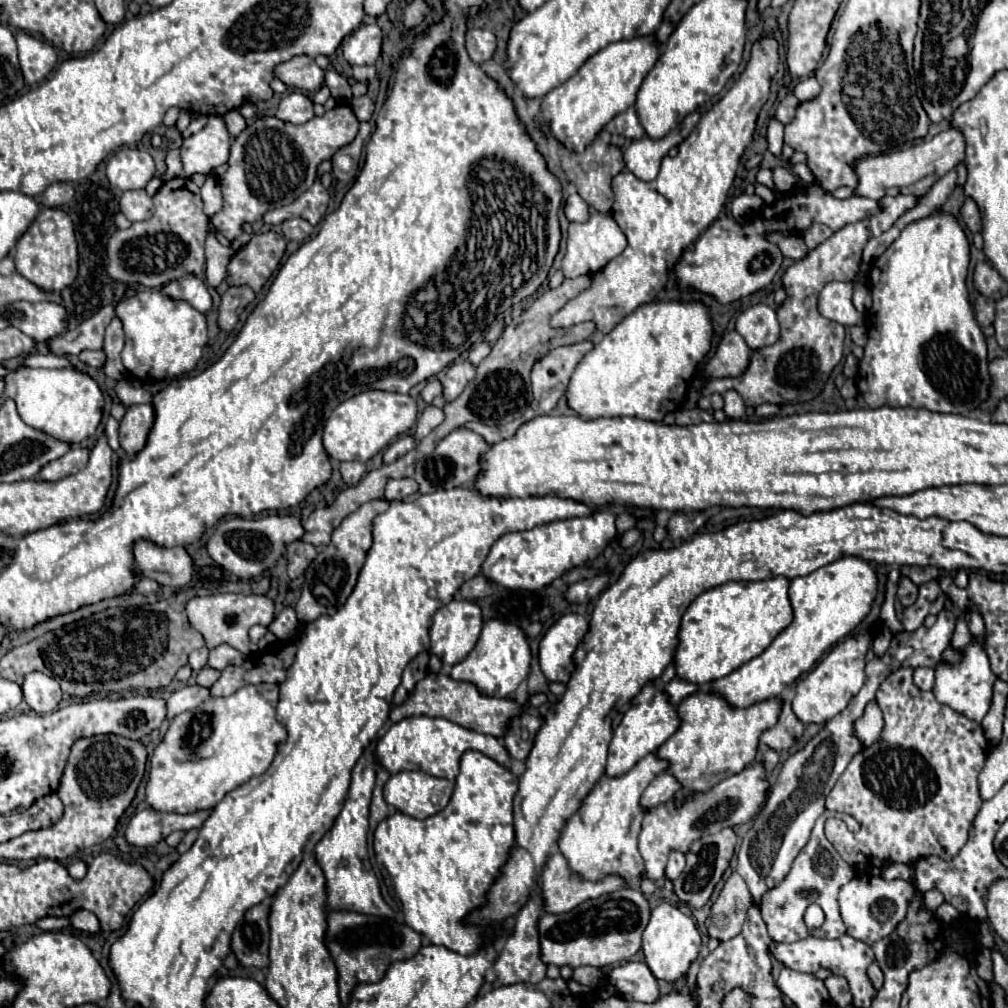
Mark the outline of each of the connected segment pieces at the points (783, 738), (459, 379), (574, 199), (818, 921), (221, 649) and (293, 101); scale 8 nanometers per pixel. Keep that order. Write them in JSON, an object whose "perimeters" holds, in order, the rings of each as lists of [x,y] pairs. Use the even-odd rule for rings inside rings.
{"perimeters":[[[[785,701],[777,725],[761,735],[761,743],[765,743],[773,751],[787,751],[795,745],[797,739],[801,739],[801,735],[803,735],[803,723],[799,723],[795,713],[791,711],[791,703]]],[[[461,359],[457,363],[453,363],[449,367],[449,371],[445,373],[443,379],[443,395],[447,401],[455,399],[461,395],[461,391],[467,387],[467,383],[475,377],[477,367],[473,363],[469,363],[467,359]]],[[[571,193],[565,203],[565,215],[569,221],[589,221],[589,205],[581,199],[579,193]]],[[[811,905],[811,907],[807,909],[807,913],[805,913],[805,925],[807,925],[809,929],[819,929],[819,927],[823,925],[823,921],[825,921],[825,915],[823,915],[821,907]]],[[[223,643],[215,649],[211,649],[209,653],[209,667],[215,667],[215,669],[225,669],[227,665],[233,665],[233,663],[243,663],[245,661],[245,655],[241,651],[237,651],[235,647]]],[[[299,91],[289,93],[279,103],[277,117],[281,121],[289,121],[289,123],[295,123],[295,125],[307,123],[309,119],[315,117],[315,113],[313,113],[313,101],[305,93],[299,93]]]]}

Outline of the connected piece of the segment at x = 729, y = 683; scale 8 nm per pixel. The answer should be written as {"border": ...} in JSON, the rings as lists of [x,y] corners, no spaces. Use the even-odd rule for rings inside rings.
{"border":[[[843,557],[805,577],[795,577],[789,587],[789,599],[795,613],[793,623],[783,629],[759,657],[747,661],[731,675],[717,679],[713,691],[721,693],[733,707],[749,707],[757,701],[777,697],[867,617],[875,597],[877,573],[859,557]]]}

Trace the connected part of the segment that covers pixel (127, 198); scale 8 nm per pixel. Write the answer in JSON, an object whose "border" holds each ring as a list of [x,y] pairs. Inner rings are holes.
{"border":[[[145,189],[125,191],[119,199],[119,205],[121,205],[121,213],[129,221],[143,221],[153,215],[153,201]]]}

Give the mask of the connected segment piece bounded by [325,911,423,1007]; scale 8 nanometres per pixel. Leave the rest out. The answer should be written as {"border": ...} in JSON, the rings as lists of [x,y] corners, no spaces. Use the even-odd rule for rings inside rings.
{"border":[[[329,911],[327,921],[329,927],[325,943],[339,971],[339,997],[343,1007],[349,1005],[349,997],[359,983],[381,981],[385,977],[385,971],[391,967],[391,963],[413,959],[423,947],[421,935],[397,919],[395,919],[395,935],[393,935],[393,919],[385,917],[373,917],[373,915],[361,917],[361,913],[353,911]],[[361,923],[363,923],[363,933],[361,933]]]}

